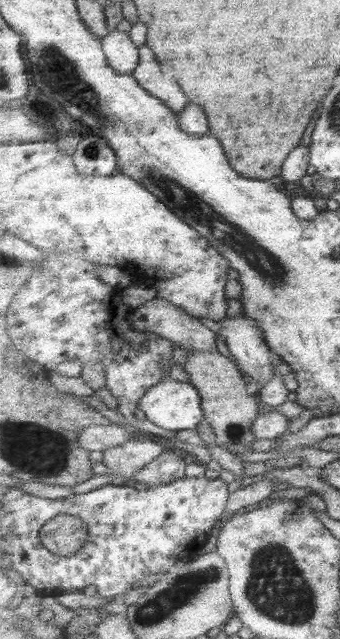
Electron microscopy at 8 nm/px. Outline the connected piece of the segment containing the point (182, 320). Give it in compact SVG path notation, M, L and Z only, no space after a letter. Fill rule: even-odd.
M157 297L146 301L132 314L134 329L156 333L177 347L212 352L216 349L216 332L170 301Z

